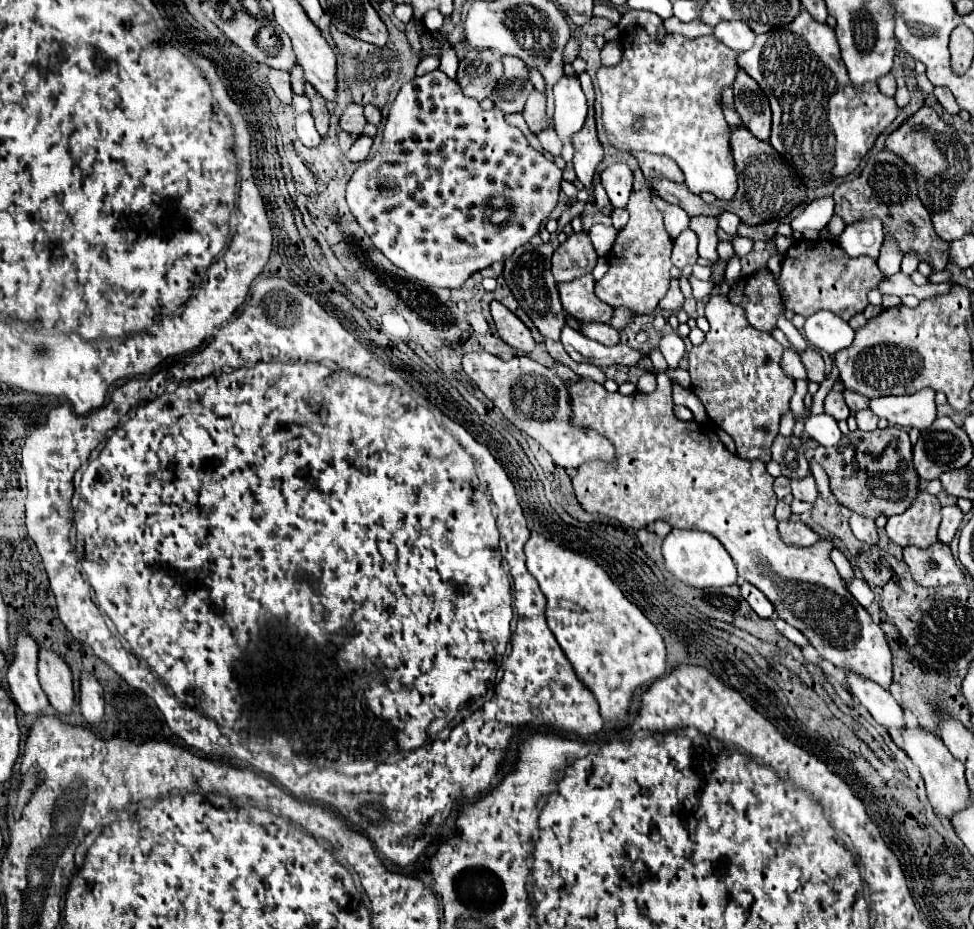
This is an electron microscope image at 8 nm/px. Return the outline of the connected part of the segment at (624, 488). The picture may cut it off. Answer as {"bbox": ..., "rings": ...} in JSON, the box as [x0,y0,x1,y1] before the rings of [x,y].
{"bbox":[563,373,893,689],"rings":[[[665,373],[657,375],[657,389],[653,393],[609,393],[603,385],[591,379],[563,383],[567,385],[571,397],[571,425],[593,429],[595,433],[607,437],[615,447],[613,461],[587,461],[579,465],[571,477],[577,501],[587,513],[601,513],[633,529],[643,529],[661,519],[677,529],[699,529],[715,535],[735,561],[739,577],[759,587],[759,591],[763,591],[773,603],[777,617],[797,627],[823,659],[841,669],[873,679],[881,687],[889,689],[893,673],[885,633],[873,623],[865,607],[861,607],[845,587],[845,581],[829,557],[835,547],[831,539],[819,539],[811,547],[795,547],[781,541],[775,519],[777,497],[773,493],[773,477],[767,473],[763,461],[747,461],[729,453],[713,427],[677,419],[673,415],[671,379]]]}

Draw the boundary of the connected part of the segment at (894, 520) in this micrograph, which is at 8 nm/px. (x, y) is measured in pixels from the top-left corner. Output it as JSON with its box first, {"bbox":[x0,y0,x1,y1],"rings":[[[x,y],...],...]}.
{"bbox":[885,487,941,549],"rings":[[[919,487],[913,503],[899,515],[887,519],[885,531],[901,547],[915,545],[927,549],[937,541],[937,529],[941,523],[941,501],[937,495]]]}

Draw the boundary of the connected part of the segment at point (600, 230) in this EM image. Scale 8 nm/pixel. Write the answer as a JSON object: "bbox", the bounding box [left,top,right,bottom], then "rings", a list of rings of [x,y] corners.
{"bbox":[589,225,617,257],"rings":[[[593,225],[591,231],[589,231],[589,237],[595,245],[595,249],[599,251],[601,257],[609,255],[613,243],[615,243],[615,237],[617,237],[617,229],[615,227],[607,227],[607,225]]]}

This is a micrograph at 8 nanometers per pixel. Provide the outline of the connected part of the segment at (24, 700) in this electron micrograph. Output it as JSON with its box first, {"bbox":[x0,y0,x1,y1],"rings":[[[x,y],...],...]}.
{"bbox":[7,627,51,715],"rings":[[[19,627],[13,661],[7,669],[7,683],[17,707],[29,715],[51,711],[47,695],[37,679],[37,649],[35,639]]]}

